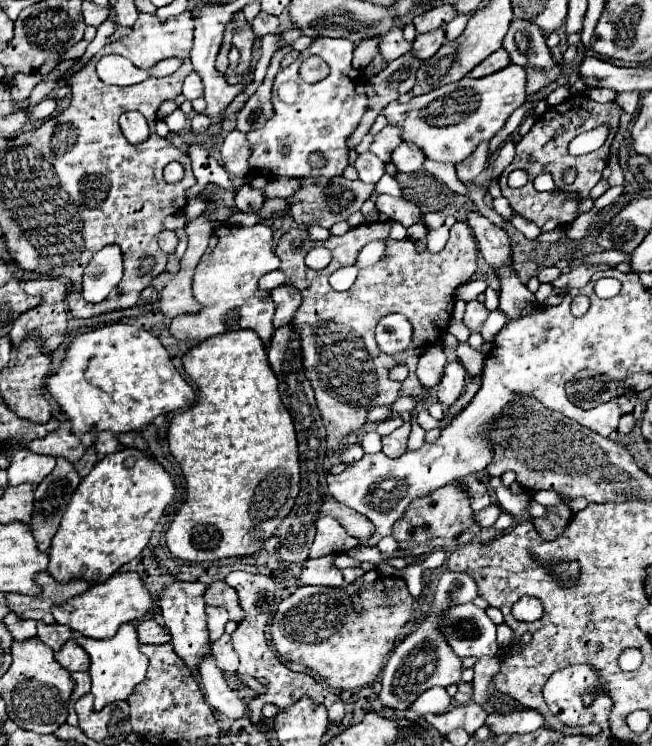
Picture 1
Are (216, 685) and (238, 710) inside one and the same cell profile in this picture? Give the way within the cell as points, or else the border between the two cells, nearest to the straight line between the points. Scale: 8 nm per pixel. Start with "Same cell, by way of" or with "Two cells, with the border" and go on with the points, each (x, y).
Same cell, by way of (222, 702)

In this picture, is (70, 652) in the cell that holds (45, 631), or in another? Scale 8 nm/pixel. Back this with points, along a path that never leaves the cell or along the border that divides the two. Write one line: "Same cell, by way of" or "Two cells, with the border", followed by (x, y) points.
Two cells, with the border (55, 651), (58, 651), (69, 639), (72, 639)

